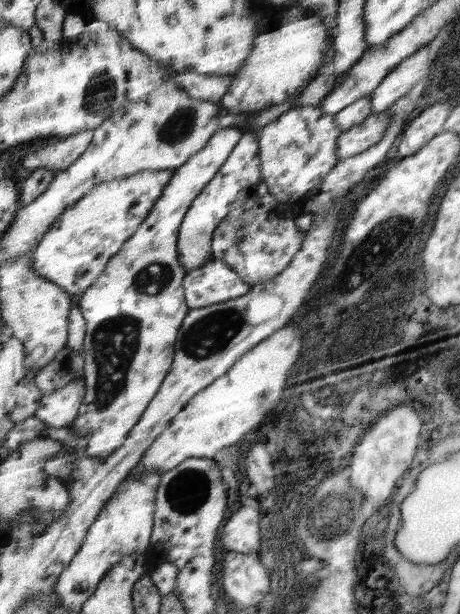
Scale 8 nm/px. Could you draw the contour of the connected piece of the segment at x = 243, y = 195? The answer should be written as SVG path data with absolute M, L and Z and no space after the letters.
M252 132L244 133L230 157L223 163L219 174L212 178L209 185L191 203L190 209L179 229L178 250L180 264L186 272L199 268L211 261L211 241L218 225L239 205L246 203L256 194L258 185L263 181L260 170L259 143Z

